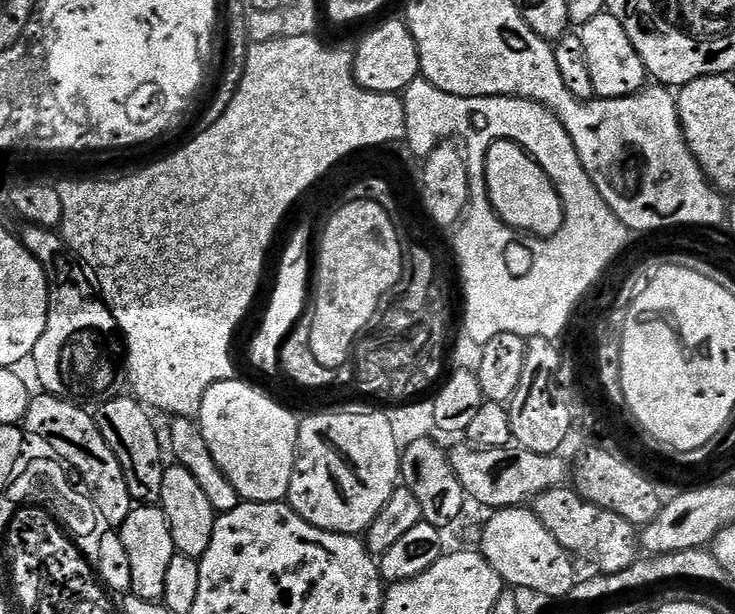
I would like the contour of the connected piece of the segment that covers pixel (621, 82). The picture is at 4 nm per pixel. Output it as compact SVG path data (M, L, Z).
M605 10L602 14L598 14L598 18L590 18L590 22L579 25L578 34L586 45L586 66L590 66L590 82L594 82L594 90L599 99L633 96L649 83L648 71L642 58L638 58L638 50L634 50L634 42L630 42L630 34L626 34L622 22L614 18L611 12Z

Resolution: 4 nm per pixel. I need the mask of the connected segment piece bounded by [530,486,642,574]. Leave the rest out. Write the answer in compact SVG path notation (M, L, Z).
M571 487L546 490L534 497L530 507L538 522L554 534L554 542L558 542L558 546L565 548L573 557L589 560L597 573L618 574L636 563L641 555L637 525L583 500Z

